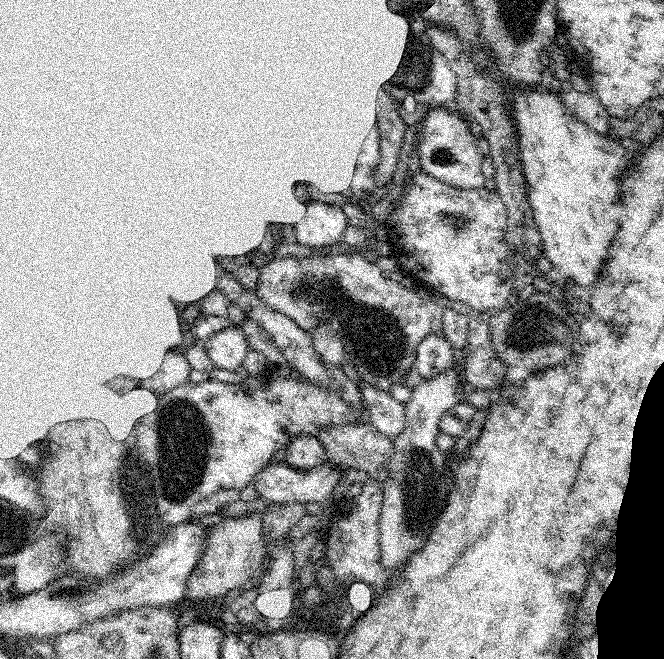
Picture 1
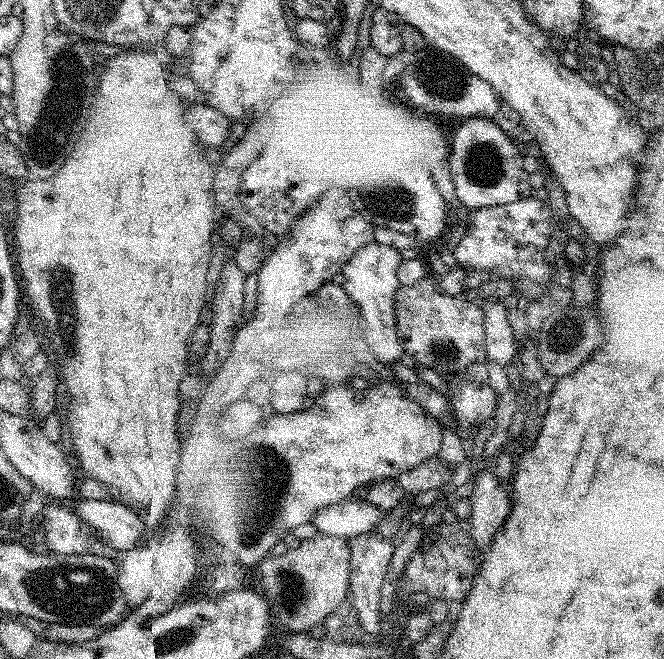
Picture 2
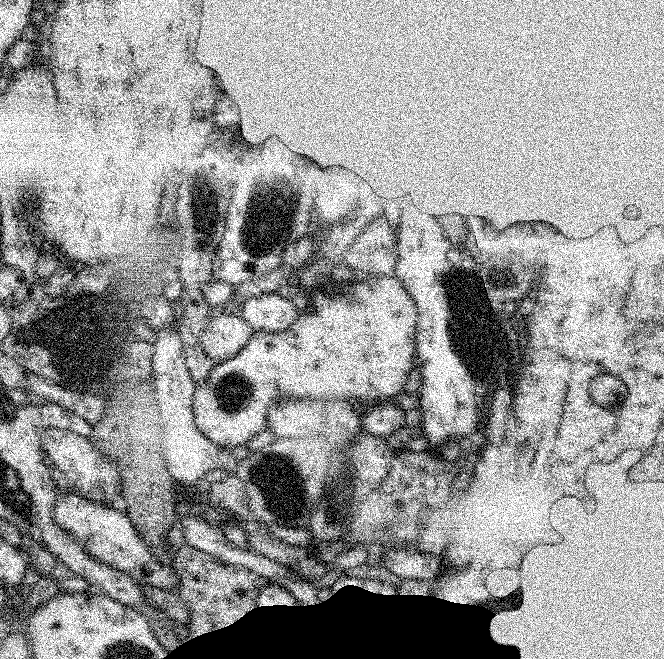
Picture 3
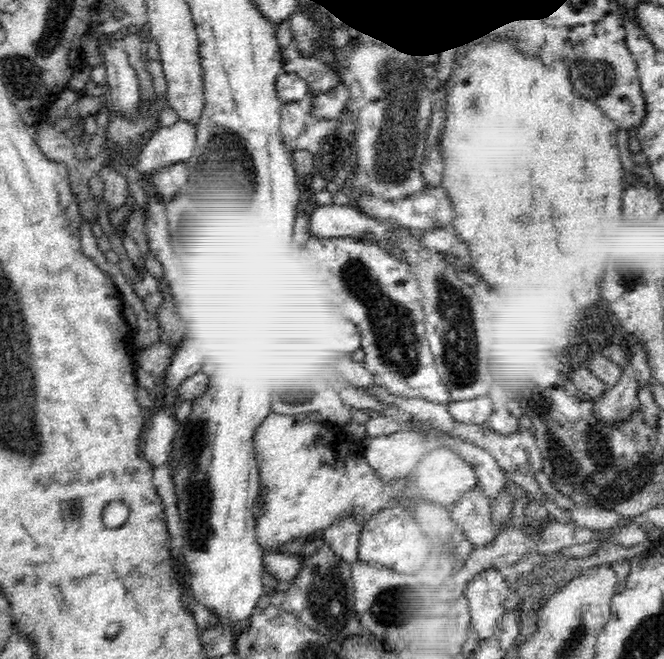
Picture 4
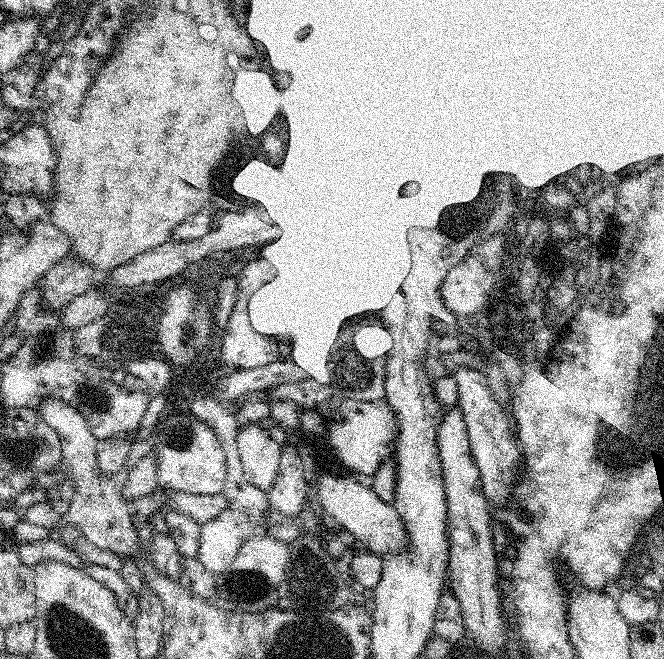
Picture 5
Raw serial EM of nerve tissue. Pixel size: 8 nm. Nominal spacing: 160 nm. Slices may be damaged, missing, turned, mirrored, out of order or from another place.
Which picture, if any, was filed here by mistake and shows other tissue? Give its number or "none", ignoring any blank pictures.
none

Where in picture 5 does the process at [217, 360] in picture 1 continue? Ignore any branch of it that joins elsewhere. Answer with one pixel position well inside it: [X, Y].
[260, 455]

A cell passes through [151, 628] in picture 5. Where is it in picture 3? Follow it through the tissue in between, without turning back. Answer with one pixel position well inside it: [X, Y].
[188, 455]

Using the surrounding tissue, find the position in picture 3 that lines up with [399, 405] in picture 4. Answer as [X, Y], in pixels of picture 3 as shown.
[268, 272]

